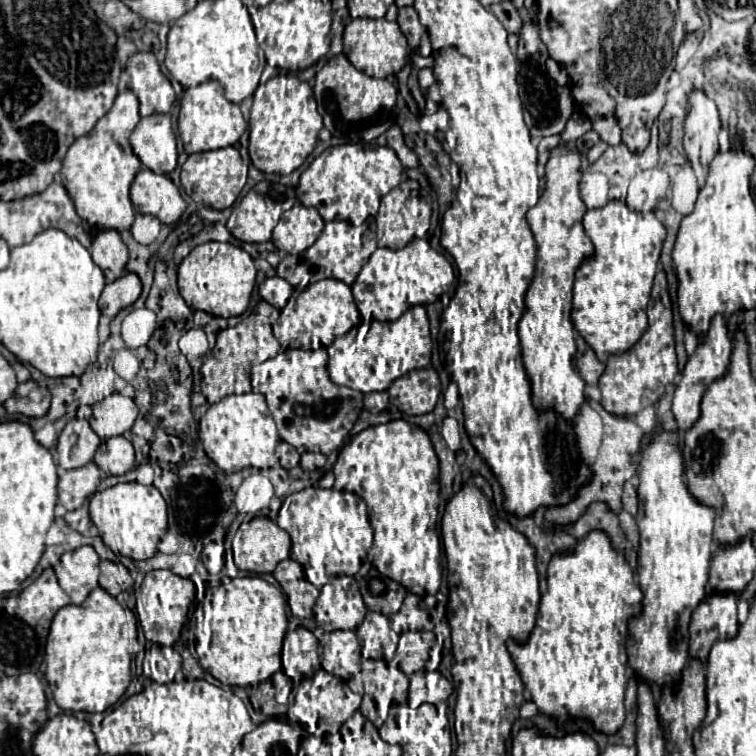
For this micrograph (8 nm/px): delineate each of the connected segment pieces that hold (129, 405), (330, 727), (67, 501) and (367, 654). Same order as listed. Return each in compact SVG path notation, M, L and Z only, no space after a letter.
M111 394L101 402L93 404L93 416L89 422L91 428L99 434L99 438L107 440L111 436L119 436L131 430L137 414L139 408L131 398L125 398L121 394Z
M319 670L315 672L315 676L301 682L295 694L295 702L288 711L288 717L301 724L309 734L323 738L327 734L339 732L341 724L359 708L359 704L361 704L361 694L351 692L351 688L341 678L335 678L329 672Z
M95 462L85 464L83 468L67 470L57 484L59 502L71 512L83 506L83 502L97 492L101 480L101 472Z
M367 612L363 624L355 630L363 646L363 658L379 658L389 662L397 650L397 634L391 628L391 622L381 612Z

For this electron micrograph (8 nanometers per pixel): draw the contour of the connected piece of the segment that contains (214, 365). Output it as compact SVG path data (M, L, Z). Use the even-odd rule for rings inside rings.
M259 302L259 306L253 312L247 318L243 318L237 326L225 328L219 332L217 344L211 350L211 356L201 366L201 391L205 394L209 404L215 404L225 396L251 392L249 377L251 367L275 357L281 351L281 346L272 331L272 325L279 319L280 310L267 302ZM263 316L267 316L267 318L263 318ZM219 372L221 372L221 376L219 376ZM223 372L227 372L227 374L223 374Z

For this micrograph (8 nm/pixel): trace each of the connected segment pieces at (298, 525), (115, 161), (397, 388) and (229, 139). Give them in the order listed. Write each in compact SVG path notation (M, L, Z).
M305 488L283 500L276 522L291 536L291 558L297 560L307 580L321 588L333 576L353 576L359 572L373 544L373 528L369 524L363 498L347 490Z
M127 88L117 94L111 110L95 124L95 128L71 144L63 160L61 182L73 198L77 214L99 230L113 228L123 232L129 230L135 220L129 186L141 170L141 160L133 154L129 136L139 120L139 100Z
M433 368L407 372L407 376L401 376L389 388L391 404L409 416L431 412L437 404L439 394L441 382L439 374Z
M217 80L203 82L183 92L181 108L179 108L179 136L183 140L183 148L187 154L233 146L241 138L245 128L247 128L247 122L239 106L229 102L223 96L223 86Z

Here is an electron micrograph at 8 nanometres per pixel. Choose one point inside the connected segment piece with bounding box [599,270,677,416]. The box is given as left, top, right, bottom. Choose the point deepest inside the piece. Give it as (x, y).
(637, 378)

